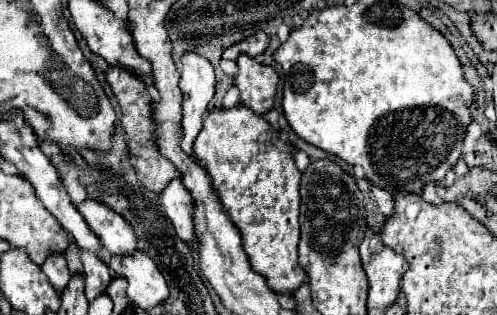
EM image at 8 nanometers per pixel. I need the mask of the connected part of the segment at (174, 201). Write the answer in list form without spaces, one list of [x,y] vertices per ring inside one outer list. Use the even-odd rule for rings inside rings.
[[[174,178],[162,192],[162,206],[166,208],[166,214],[170,222],[174,224],[176,234],[184,240],[190,242],[194,240],[194,228],[192,228],[192,198],[188,190],[184,190],[184,184],[180,178]]]

